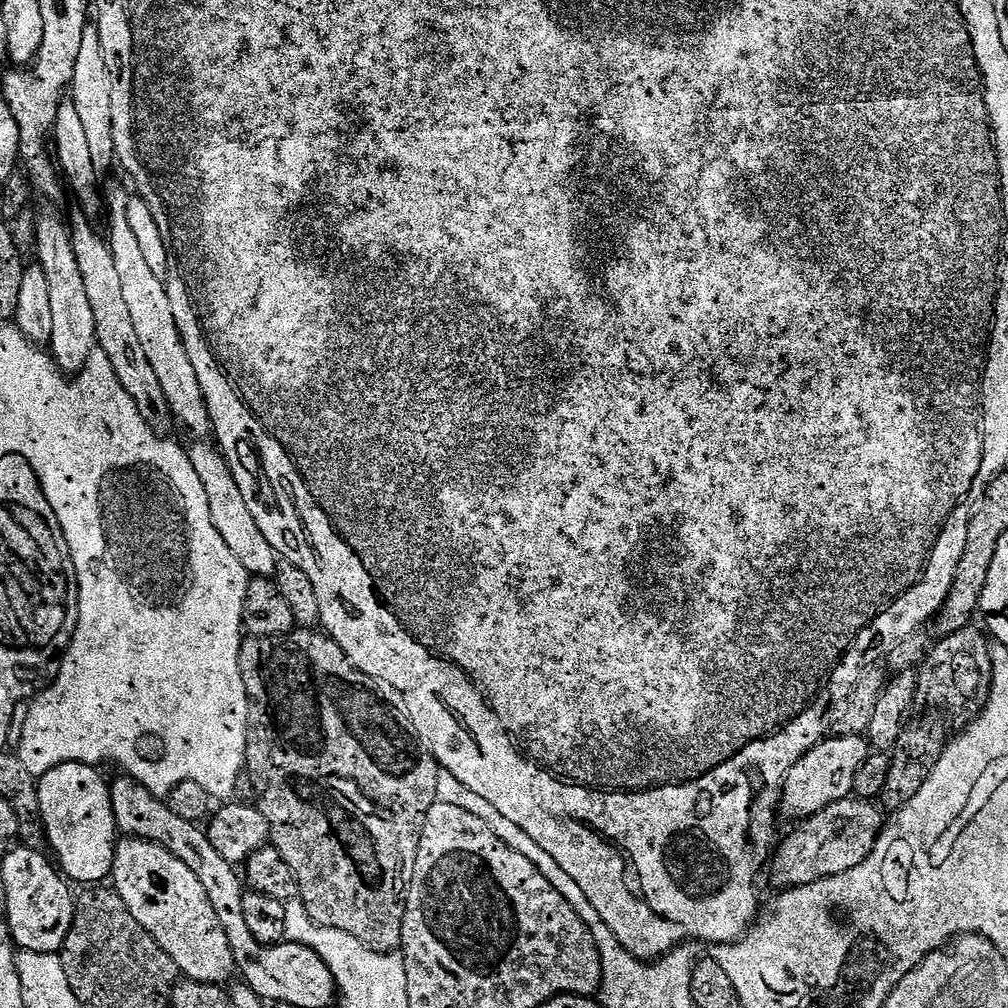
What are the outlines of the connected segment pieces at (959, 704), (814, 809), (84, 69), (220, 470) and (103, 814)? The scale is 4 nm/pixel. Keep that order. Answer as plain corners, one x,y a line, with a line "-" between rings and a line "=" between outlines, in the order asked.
969,626
954,636
943,637
940,645
937,648
935,645
919,665
918,692
936,707
933,709
953,712
956,716
979,716
992,684
992,650
989,637
977,628
=
837,736
821,739
811,745
803,756
791,761
792,768
786,774
782,789
782,812
788,816
807,818
826,810
839,800
853,795
852,787
858,769
870,754
870,745
864,736
=
89,26
82,34
78,66
74,66
74,78
70,85
70,98
74,102
74,108
78,110
78,118
82,118
90,146
90,158
94,158
94,166
100,174
104,174
111,166
112,151
116,148
116,124
112,121
116,116
116,92
112,89
112,76
114,77
114,68
102,48
100,29
=
196,442
193,448
187,449
194,470
198,470
198,478
202,478
202,486
206,486
206,498
210,502
210,518
214,518
214,530
222,534
222,542
230,546
234,558
242,562
242,566
252,578
272,578
276,575
276,551
266,542
266,534
258,530
258,522
250,515
250,509
242,498
242,490
238,490
238,482
234,482
234,474
219,447
208,442
=
70,762
54,766
38,780
38,802
47,847
50,852
52,850
59,871
73,885
99,885
111,877
114,866
118,833
112,809
112,789
100,772
103,771
91,764

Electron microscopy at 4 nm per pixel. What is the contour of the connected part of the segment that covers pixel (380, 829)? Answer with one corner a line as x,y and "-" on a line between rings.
293,630
287,636
248,636
243,641
240,652
240,664
242,678
245,680
246,694
249,698
249,722
248,722
248,745
245,748
245,765
246,776
252,779
252,788
256,791
258,807
260,813
266,818
268,823
268,835
270,837
271,847
276,848
281,854
282,858
286,858
286,866
290,866
290,870
294,870
296,881
300,883
299,899
304,901
306,910
310,914
310,918
314,923
321,924
327,928
334,930
342,930
346,934
350,934
354,938
358,938
358,942
362,942
370,950
375,952
396,952
402,945
402,926
404,925
404,901
408,894
408,884
412,881
414,874
414,862
418,858
418,846
422,838
422,830
424,829
424,819
426,814
432,808
433,804
437,803
436,791
438,790
438,774
441,767
437,764
428,751
420,746
419,740
403,723
392,717
392,712
386,705
380,701
380,696
375,692
373,681
369,680
366,674
362,674
358,669
352,665
350,658
346,658
346,654
337,644
332,641
323,631
320,630

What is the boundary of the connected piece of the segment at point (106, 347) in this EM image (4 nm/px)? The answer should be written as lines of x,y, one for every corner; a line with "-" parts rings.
73,207
70,231
74,258
78,258
78,270
82,270
82,283
86,286
86,295
94,313
94,330
99,351
110,358
114,372
118,374
121,386
134,398
135,405
146,418
148,424
157,434
168,434
174,425
174,417
170,406
166,402
166,394
162,394
162,385
150,367
146,353
138,339
134,321
130,315
124,295
122,294
122,281
118,269
114,266
114,254
103,235
96,233
93,217
89,216
83,208

